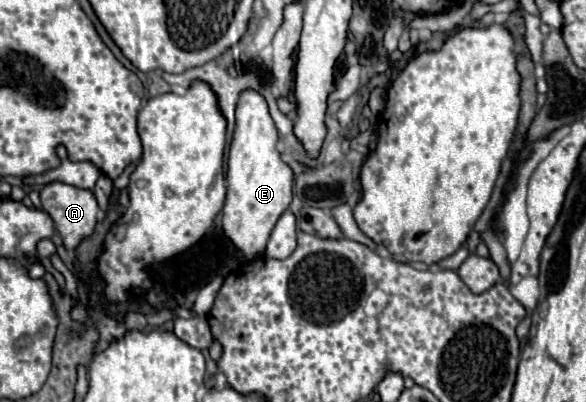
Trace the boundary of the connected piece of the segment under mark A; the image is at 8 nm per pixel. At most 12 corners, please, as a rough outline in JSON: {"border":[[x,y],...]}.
{"border":[[52,181],[40,201],[66,249],[94,231],[90,189]]}

